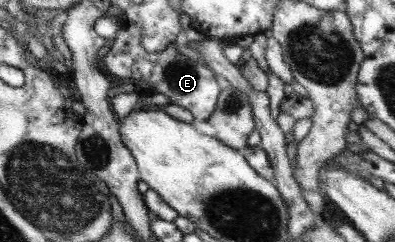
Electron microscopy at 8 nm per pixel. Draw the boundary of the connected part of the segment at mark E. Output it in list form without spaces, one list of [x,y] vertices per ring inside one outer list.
[[[122,25],[113,45],[102,55],[103,68],[114,79],[140,79],[149,81],[157,94],[168,97],[169,104],[181,106],[194,115],[195,119],[206,121],[215,110],[221,89],[215,80],[216,75],[209,67],[195,63],[181,55],[175,44],[170,44],[160,53],[148,53],[141,46],[141,35],[135,25]]]

